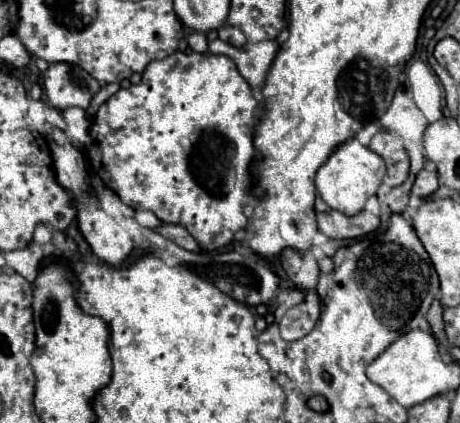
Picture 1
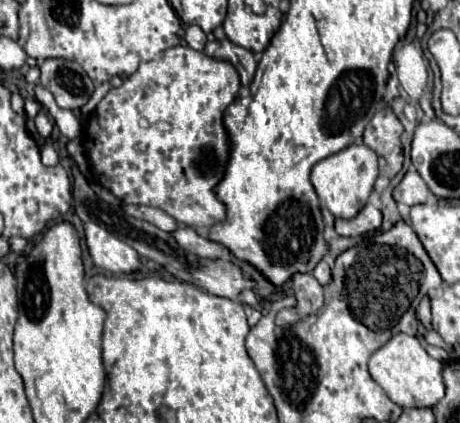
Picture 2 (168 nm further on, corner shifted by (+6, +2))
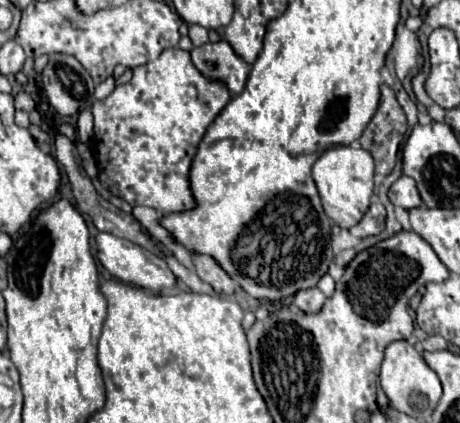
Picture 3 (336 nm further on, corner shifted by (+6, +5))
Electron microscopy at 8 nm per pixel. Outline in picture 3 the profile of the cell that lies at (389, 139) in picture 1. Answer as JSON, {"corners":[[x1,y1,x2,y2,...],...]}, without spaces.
{"corners":[[382,86,380,106,360,136,360,144,376,162,376,174,388,176,396,164,400,142,406,134,406,116,390,86]]}

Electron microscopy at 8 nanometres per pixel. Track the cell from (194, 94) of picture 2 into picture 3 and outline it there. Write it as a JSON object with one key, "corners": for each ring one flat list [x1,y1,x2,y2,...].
{"corners":[[168,48,156,60,132,70,132,80,116,86,114,92,92,104,94,112,94,138,92,148,98,164,98,180,114,196,124,198,130,206,150,206,166,214,186,212,196,206,190,186,190,166,198,152,208,126,218,112,228,104,230,92,224,82,206,78,190,58,188,50]]}

